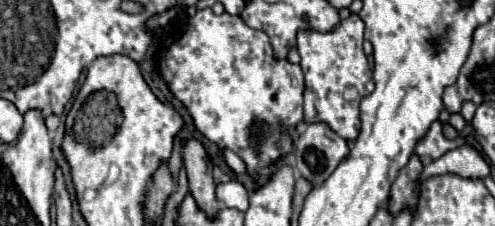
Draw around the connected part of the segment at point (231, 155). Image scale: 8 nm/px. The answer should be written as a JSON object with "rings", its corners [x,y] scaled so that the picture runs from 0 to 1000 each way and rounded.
{"rings":[[[453,659],[448,677],[453,677],[453,704],[457,704],[461,739],[465,739],[473,765],[497,765],[497,730],[489,721],[489,704],[485,704],[485,695],[481,695],[473,668]]]}

